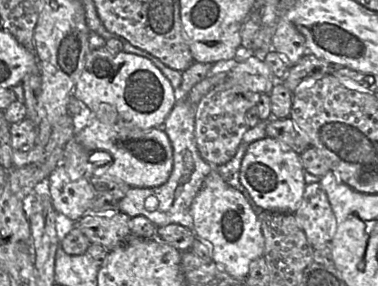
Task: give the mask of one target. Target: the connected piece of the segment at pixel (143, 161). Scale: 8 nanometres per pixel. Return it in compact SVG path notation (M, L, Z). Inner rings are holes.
M95 117L89 125L75 135L75 138L86 150L91 152L89 159L93 165L93 176L122 181L131 188L154 188L163 185L171 174L173 148L162 128L141 129L124 121L107 124Z

